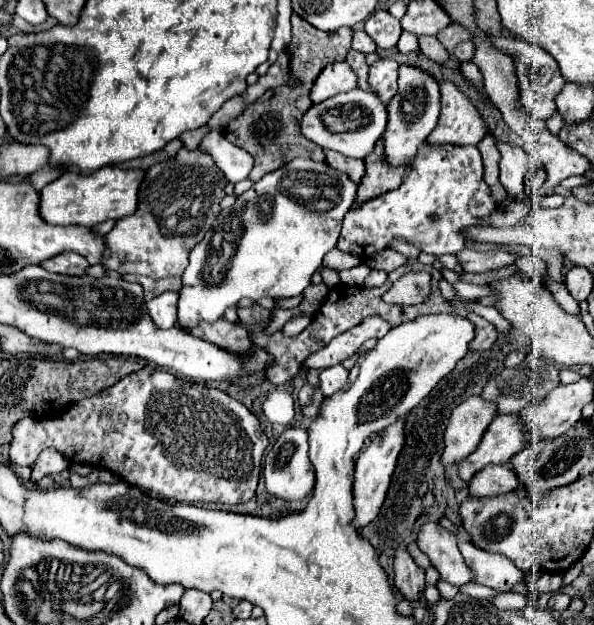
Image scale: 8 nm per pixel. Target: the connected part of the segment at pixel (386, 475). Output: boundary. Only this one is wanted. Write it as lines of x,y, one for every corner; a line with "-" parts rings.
399,417
393,425
389,425
381,433
377,433
375,439
359,453
359,457
355,461
355,483
353,483
355,501
353,501
353,505
355,505
355,513
357,513
357,517
355,517
357,529
365,527
371,519
375,519
385,501
387,487
391,485
391,477
397,467
399,453
403,451
403,445
405,445
405,419
407,417

